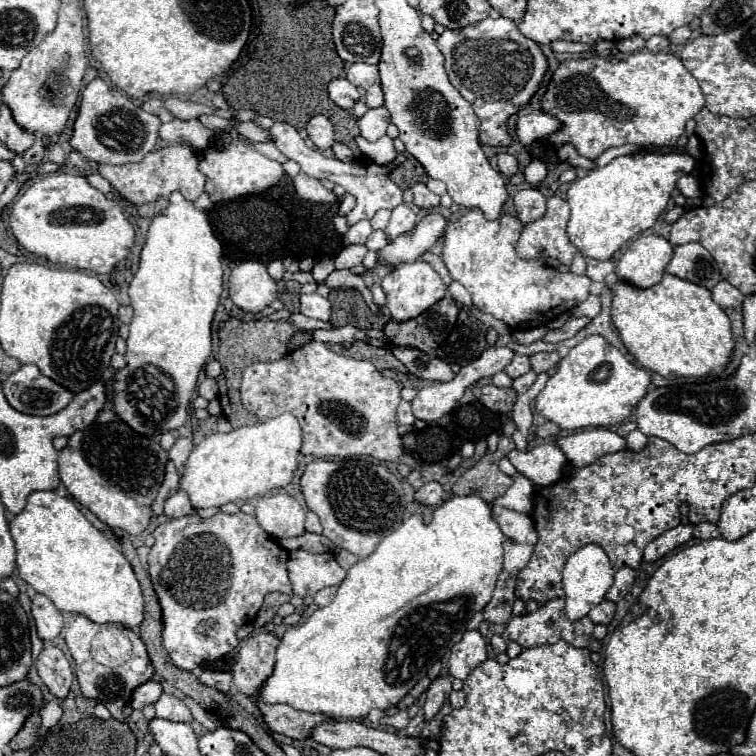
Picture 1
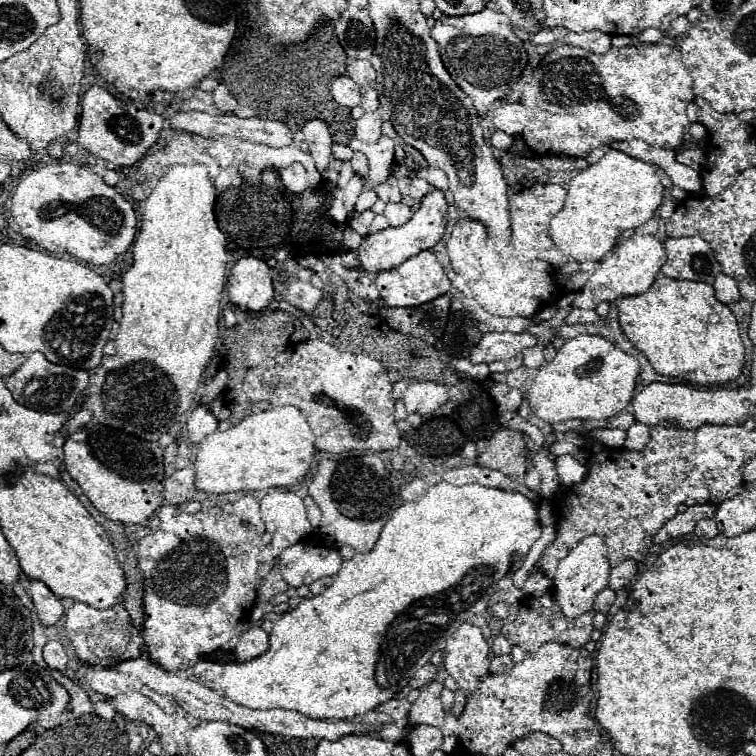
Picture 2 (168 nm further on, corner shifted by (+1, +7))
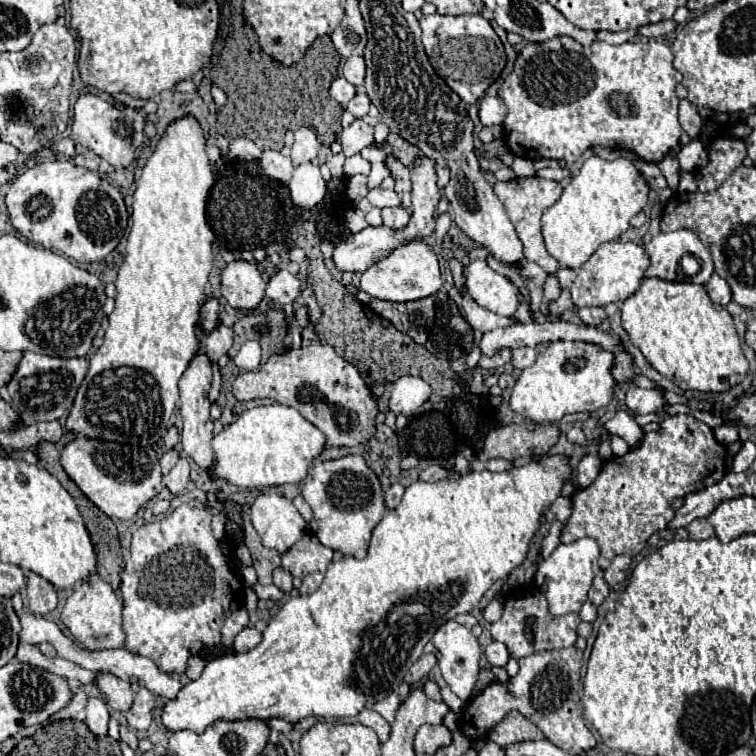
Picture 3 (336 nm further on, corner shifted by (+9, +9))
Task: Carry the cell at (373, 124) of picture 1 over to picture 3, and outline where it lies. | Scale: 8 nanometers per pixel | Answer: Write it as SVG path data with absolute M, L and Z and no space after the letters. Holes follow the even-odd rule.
M354 119L342 133L340 133L340 143L344 149L346 157L352 157L356 153L360 153L364 147L374 143L372 137L372 127L368 123L364 123L362 119Z

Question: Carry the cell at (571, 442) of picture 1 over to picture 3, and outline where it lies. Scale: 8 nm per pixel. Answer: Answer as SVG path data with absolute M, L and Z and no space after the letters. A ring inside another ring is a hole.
M618 411L608 423L606 431L610 435L620 435L624 441L628 441L630 447L636 447L640 443L640 437L644 437L644 431L636 425L634 417L626 411Z

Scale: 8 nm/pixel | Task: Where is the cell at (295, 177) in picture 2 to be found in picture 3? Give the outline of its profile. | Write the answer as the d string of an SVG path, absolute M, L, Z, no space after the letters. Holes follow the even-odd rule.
M266 149L266 151L262 153L260 163L262 163L264 173L266 173L270 179L276 179L276 181L286 183L286 185L290 183L292 173L294 173L294 165L292 165L292 161L290 161L288 157L284 157L284 155L278 153L278 151Z

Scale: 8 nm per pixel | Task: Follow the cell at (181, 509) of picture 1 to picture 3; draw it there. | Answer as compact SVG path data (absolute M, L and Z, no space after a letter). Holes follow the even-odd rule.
M182 457L182 459L176 463L176 467L174 467L166 477L162 477L162 485L168 487L168 491L170 491L172 495L178 495L178 493L182 493L182 491L186 489L188 481L190 481L188 473L190 473L188 461Z

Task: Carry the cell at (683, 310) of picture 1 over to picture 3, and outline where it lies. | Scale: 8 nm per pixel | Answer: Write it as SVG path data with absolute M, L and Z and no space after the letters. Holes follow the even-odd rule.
M650 277L644 279L640 289L622 303L620 311L622 311L622 327L628 333L630 341L642 351L642 355L660 375L674 381L682 391L720 393L738 385L746 377L748 361L740 349L740 339L736 335L732 315L726 311L726 307L712 303L702 285L676 283Z

